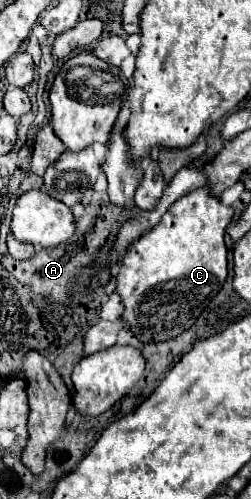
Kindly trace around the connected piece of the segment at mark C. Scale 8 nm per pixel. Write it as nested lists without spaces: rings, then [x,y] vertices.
[[[206,185],[180,197],[180,201],[176,201],[172,209],[168,209],[168,213],[150,233],[144,233],[130,245],[128,255],[124,257],[116,275],[116,293],[120,293],[126,309],[122,319],[128,321],[128,327],[140,341],[166,341],[180,335],[182,331],[192,327],[202,309],[222,289],[228,265],[224,231],[232,221],[232,215],[234,209],[230,205],[224,205],[220,197],[212,195],[212,189]]]

